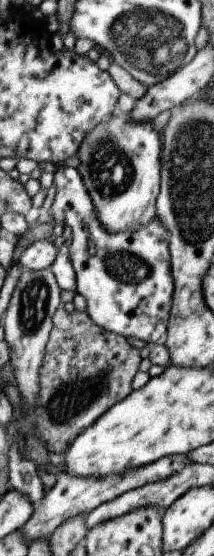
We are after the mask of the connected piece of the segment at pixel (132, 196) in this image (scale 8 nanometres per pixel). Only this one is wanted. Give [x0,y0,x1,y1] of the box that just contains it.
[77,108,161,233]

